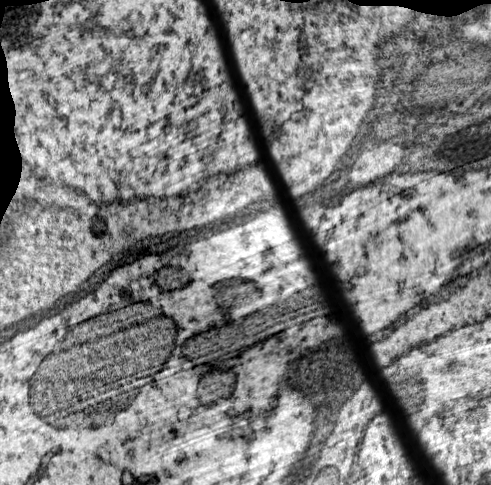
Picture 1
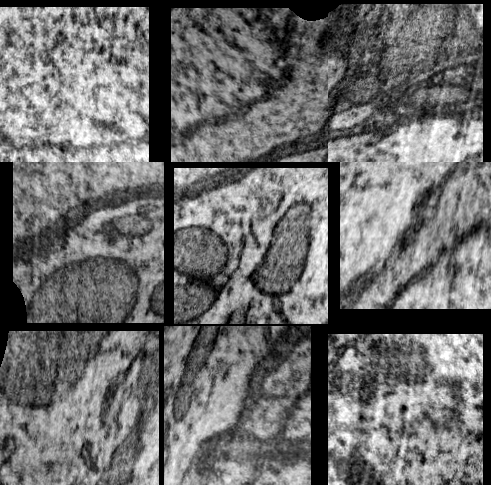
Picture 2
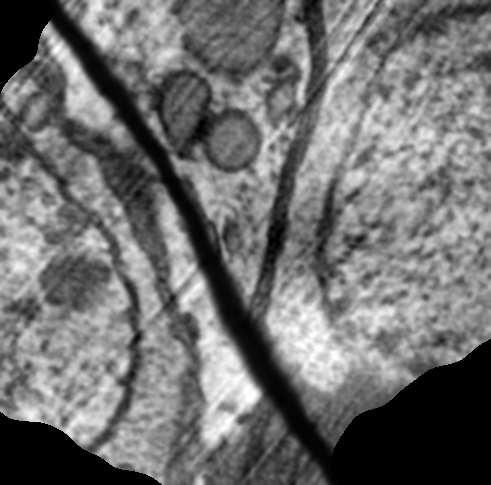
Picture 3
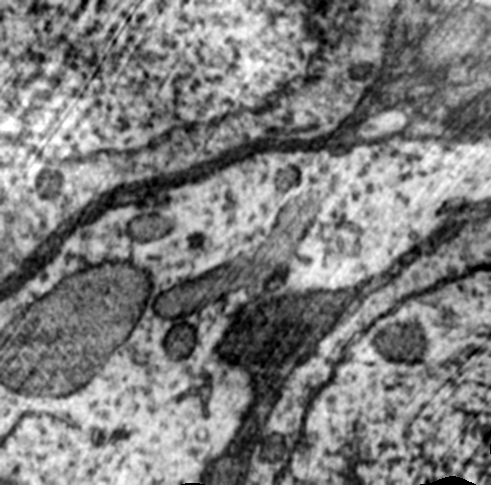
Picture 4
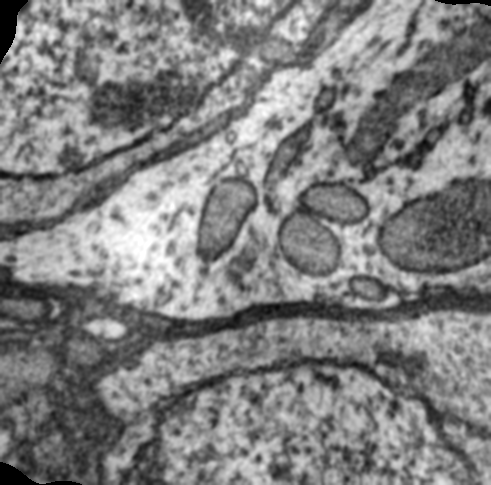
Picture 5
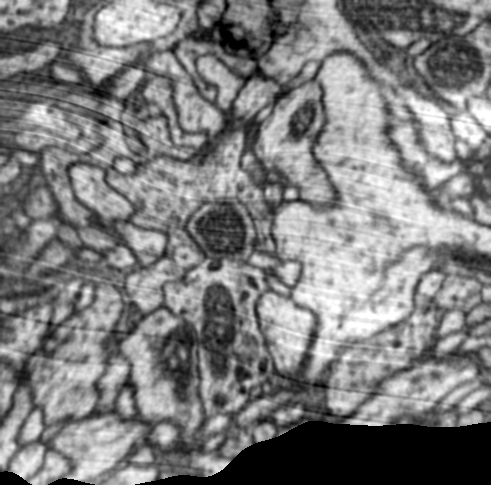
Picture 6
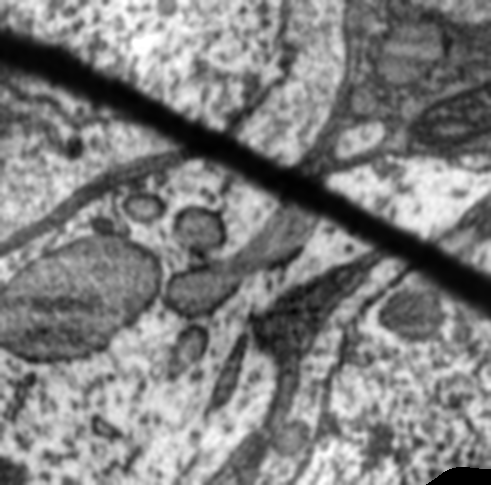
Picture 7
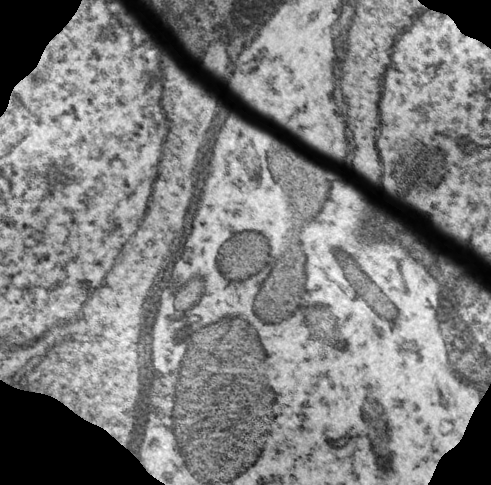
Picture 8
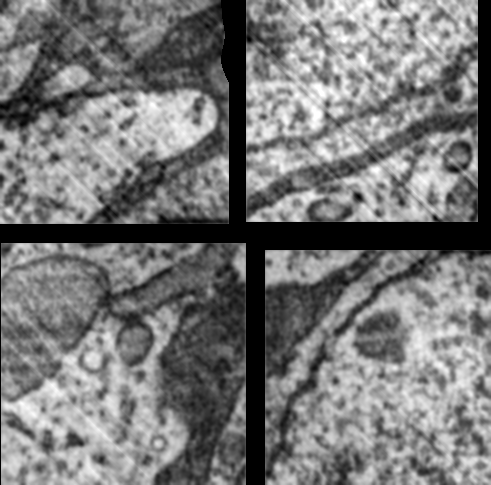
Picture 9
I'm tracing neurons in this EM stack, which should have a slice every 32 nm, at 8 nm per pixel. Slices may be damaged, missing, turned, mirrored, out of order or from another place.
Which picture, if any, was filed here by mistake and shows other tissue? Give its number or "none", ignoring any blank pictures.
6

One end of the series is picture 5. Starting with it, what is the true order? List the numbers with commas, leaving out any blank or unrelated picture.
5, 2, 3, 8, 7, 1, 4, 9

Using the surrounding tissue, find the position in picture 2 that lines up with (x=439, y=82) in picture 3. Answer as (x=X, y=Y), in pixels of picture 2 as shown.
(x=27, y=85)

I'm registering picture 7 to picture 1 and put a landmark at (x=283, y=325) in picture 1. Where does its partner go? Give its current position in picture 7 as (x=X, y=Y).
(x=238, y=280)

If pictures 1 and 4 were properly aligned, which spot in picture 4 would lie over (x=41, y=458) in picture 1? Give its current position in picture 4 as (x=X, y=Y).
(x=10, y=419)

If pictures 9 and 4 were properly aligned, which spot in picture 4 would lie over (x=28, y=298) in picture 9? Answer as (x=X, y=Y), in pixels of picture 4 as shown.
(x=78, y=308)

